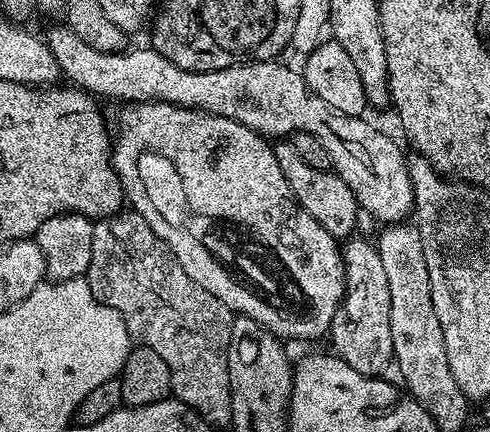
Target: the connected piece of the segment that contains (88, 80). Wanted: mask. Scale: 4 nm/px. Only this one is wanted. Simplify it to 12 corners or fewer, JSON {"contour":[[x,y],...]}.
{"contour":[[46,41],[73,87],[165,102],[276,140],[310,132],[357,207],[414,210],[406,154],[283,61],[194,72],[157,50]]}

